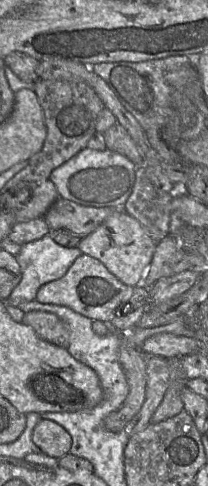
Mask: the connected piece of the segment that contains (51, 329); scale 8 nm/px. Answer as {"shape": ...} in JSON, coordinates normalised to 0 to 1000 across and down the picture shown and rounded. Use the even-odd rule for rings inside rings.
{"shape":[[[159,638],[120,644],[111,665],[159,675],[212,702],[293,716],[327,716],[332,677],[274,648]]]}

